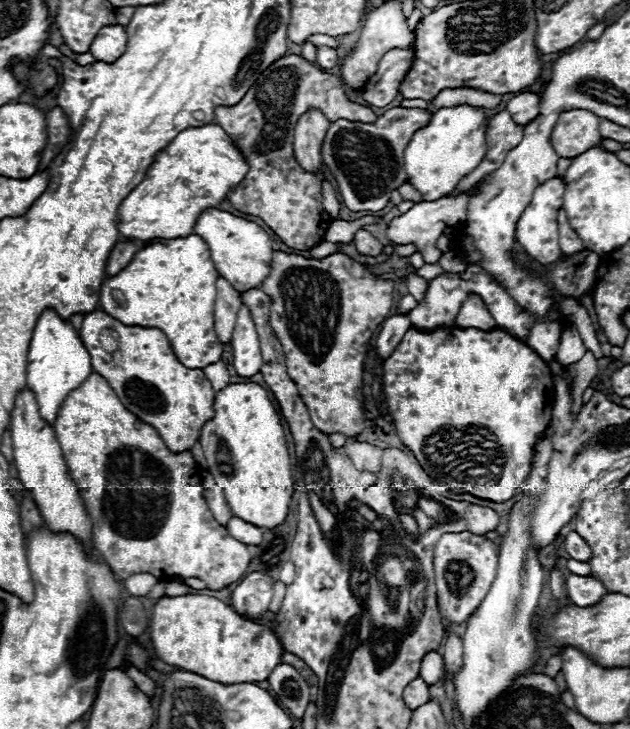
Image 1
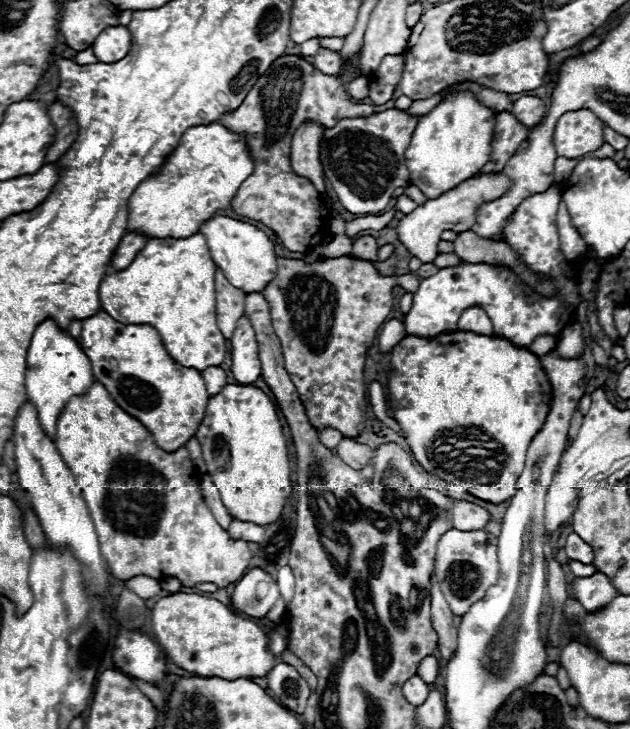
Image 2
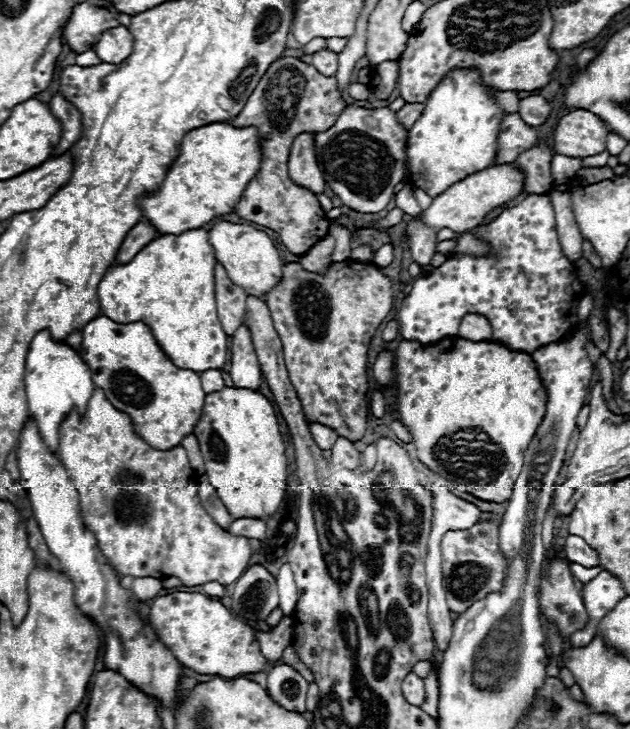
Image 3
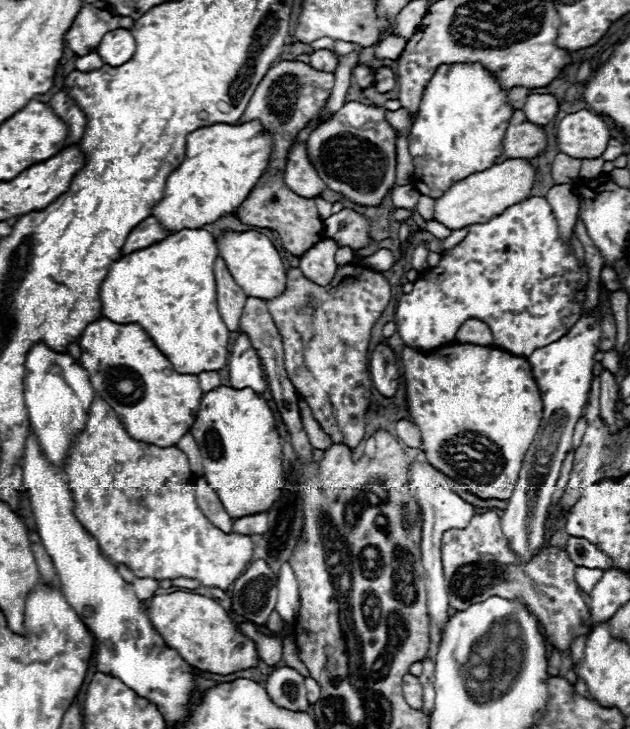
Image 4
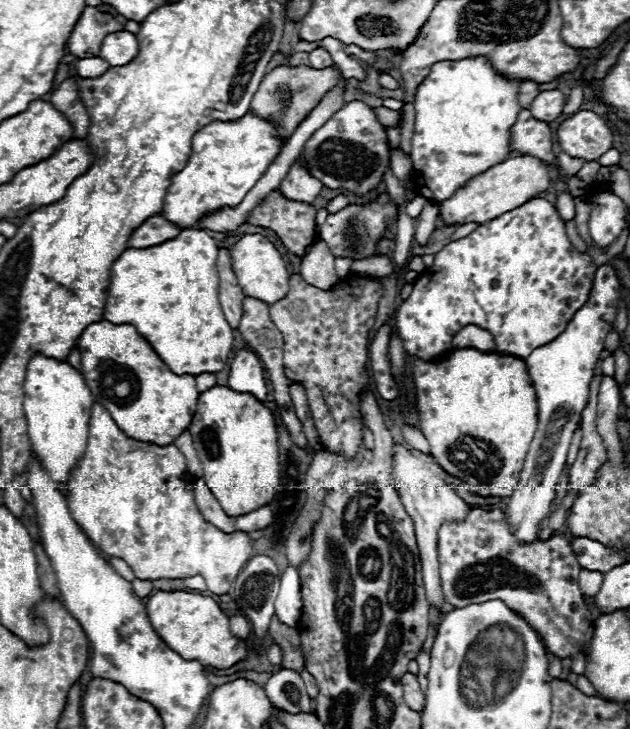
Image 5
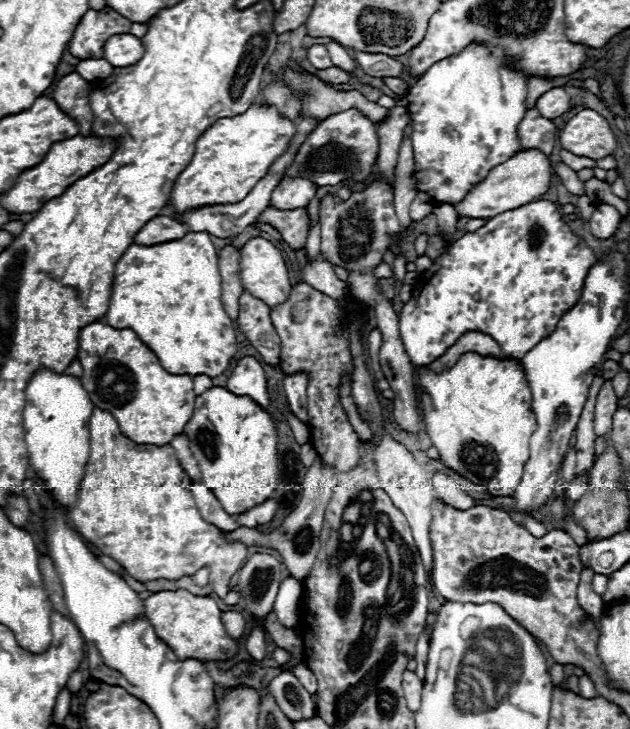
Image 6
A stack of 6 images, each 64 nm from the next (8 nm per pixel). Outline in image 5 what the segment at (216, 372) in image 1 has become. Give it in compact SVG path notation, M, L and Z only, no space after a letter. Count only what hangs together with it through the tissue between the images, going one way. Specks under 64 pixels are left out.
M198 374L196 376L196 390L206 392L216 386L216 376L214 374Z

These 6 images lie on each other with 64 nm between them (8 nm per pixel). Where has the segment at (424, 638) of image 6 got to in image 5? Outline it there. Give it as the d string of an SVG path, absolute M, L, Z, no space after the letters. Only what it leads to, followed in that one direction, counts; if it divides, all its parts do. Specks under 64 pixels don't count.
M422 646L422 650L418 652L418 656L416 656L416 662L418 662L418 682L420 682L420 686L424 688L424 692L426 692L426 688L428 688L428 670L430 670L430 656L428 656L428 652L426 652L426 648Z

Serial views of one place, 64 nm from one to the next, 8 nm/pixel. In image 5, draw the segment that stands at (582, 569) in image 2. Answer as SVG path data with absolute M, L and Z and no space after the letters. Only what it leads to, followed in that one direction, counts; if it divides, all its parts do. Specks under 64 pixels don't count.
M582 570L580 578L578 578L580 588L590 596L594 596L602 588L602 582L604 582L604 574L602 572L594 572L594 570Z

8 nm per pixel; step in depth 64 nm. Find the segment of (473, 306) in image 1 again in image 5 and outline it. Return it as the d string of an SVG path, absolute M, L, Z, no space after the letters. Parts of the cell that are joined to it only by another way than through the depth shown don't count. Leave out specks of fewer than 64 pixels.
M474 324L462 328L462 332L458 332L458 336L454 336L452 350L462 350L462 348L476 348L482 352L498 352L492 334Z

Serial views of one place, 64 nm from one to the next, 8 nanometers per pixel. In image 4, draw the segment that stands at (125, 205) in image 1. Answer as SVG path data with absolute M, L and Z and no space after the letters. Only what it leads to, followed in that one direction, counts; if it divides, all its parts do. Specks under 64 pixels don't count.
M250 120L244 124L218 122L212 126L204 126L204 128L194 130L188 136L186 158L180 164L180 168L168 176L162 202L152 208L152 216L158 218L172 232L178 232L184 228L202 228L204 224L210 224L224 214L236 212L236 208L246 200L250 190L256 186L258 178L266 172L272 148L274 148L274 140L258 120Z

